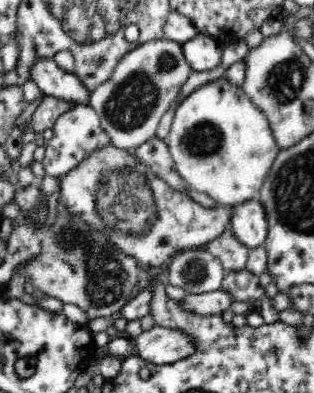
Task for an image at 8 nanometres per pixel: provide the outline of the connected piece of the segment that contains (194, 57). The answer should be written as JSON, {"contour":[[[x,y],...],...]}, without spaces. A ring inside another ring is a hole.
{"contour":[[[200,34],[182,47],[193,72],[209,72],[221,64],[224,45],[211,36]]]}

